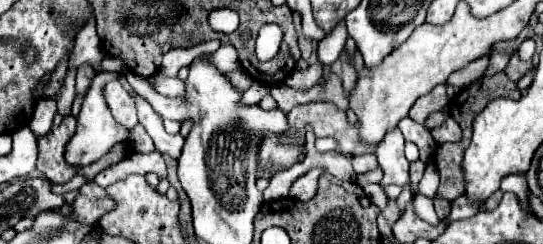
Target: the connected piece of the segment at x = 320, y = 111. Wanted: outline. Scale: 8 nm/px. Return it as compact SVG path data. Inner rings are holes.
M312 102L312 104L296 106L292 112L286 114L286 118L292 126L286 132L286 136L290 138L304 138L304 128L306 124L310 124L316 132L316 138L330 134L334 140L340 142L340 152L348 156L374 152L374 146L364 146L360 142L358 124L350 126L346 114L330 102Z

